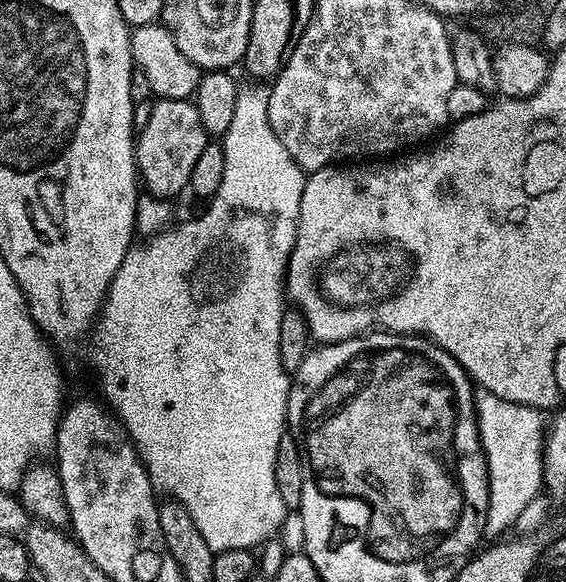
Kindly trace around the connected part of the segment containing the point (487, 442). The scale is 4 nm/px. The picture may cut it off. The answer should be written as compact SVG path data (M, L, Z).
M482 391L475 398L474 414L478 416L478 436L486 455L486 475L490 478L485 534L502 537L513 528L528 501L543 490L543 447L548 419L536 407L504 401L491 391Z

